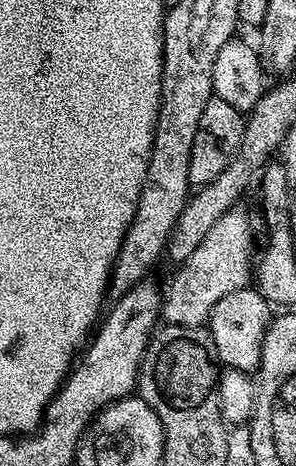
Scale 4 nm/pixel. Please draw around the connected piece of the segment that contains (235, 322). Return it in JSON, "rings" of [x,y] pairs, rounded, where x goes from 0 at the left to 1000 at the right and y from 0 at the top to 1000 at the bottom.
{"rings":[[[858,616],[784,624],[784,633],[757,633],[757,642],[716,659],[703,691],[709,725],[723,738],[723,758],[760,790],[804,792],[841,805],[868,794],[885,768],[899,704],[919,687],[912,663],[919,665],[916,648]]]}

